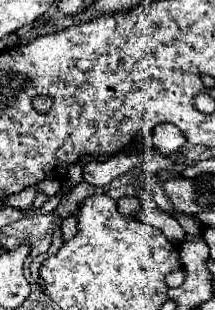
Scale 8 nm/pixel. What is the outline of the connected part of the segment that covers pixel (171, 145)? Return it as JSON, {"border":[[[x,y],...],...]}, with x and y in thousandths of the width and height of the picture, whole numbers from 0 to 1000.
{"border":[[[758,400],[730,403],[707,432],[712,465],[740,477],[740,490],[758,503],[795,497],[795,490],[823,490],[870,452],[851,445],[851,426],[833,426],[833,413],[814,400]]]}

